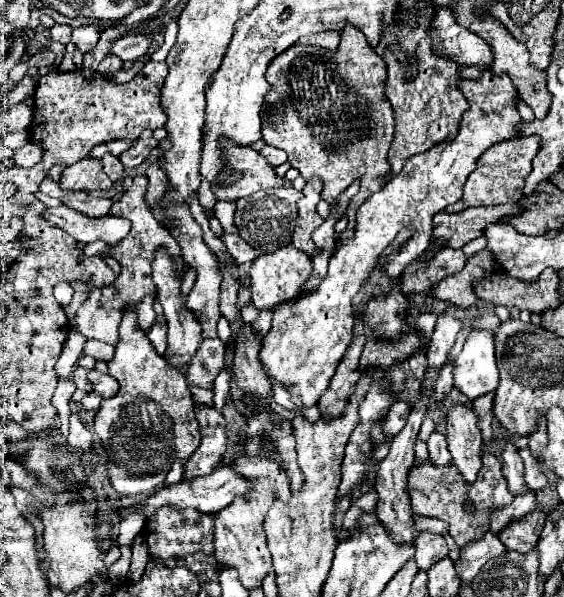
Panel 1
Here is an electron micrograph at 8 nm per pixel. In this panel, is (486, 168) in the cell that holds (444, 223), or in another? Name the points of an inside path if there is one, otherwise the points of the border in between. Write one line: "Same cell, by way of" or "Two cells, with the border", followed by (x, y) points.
Two cells, with the border (445, 210), (447, 213), (453, 214), (459, 211), (464, 211), (469, 207), (491, 206), (500, 204), (518, 204)

